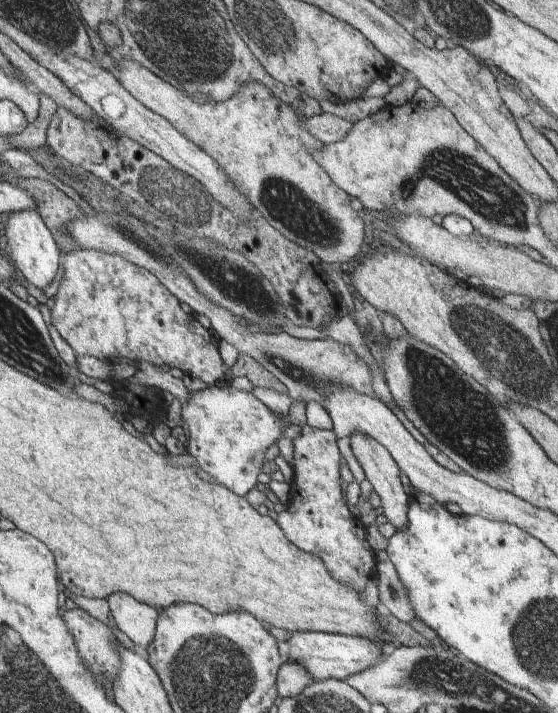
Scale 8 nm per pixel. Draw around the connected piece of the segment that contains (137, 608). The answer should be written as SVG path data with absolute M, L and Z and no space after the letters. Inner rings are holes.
M123 592L107 597L107 603L118 630L126 634L140 651L148 652L154 644L159 610Z

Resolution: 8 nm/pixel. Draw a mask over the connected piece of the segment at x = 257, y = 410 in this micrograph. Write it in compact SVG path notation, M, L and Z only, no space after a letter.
M227 382L226 386L207 386L192 392L181 407L181 420L189 432L189 453L196 458L200 467L222 486L240 496L246 496L256 486L260 469L266 462L266 450L282 437L283 426L291 423L288 414L280 419L259 398L256 398L253 392L236 389L230 382Z

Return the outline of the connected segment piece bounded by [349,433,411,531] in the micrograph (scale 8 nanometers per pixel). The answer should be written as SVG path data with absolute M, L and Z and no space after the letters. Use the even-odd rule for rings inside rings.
M356 433L349 436L350 448L356 460L362 466L366 478L372 483L374 490L379 494L382 502L382 510L388 522L396 528L396 531L402 531L407 528L407 521L410 517L411 497L406 494L402 487L400 479L400 467L396 464L395 457L379 441L374 440L371 436Z

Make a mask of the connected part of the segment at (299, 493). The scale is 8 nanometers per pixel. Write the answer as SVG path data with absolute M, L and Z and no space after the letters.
M307 424L302 427L298 436L292 438L295 477L290 484L290 502L282 513L277 514L276 522L286 533L288 540L291 540L304 552L319 557L336 580L342 584L351 585L353 589L363 591L368 578L376 572L376 562L374 562L372 546L366 540L366 530L358 526L358 522L352 518L352 512L344 502L344 496L340 490L342 486L340 474L338 474L340 452L338 452L336 442L338 440L333 430L317 429Z

